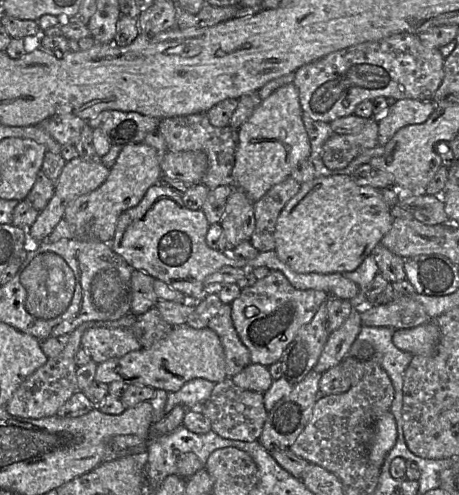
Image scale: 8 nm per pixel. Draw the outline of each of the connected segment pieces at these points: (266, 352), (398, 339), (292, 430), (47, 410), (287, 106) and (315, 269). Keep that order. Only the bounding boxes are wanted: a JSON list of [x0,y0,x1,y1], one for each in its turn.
[[230,270,328,367],[393,320,441,356],[259,371,323,451],[5,313,137,419],[232,83,311,202],[274,175,392,273]]

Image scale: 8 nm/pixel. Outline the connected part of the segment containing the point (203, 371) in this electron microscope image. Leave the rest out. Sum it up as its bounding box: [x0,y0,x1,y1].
[94,323,227,393]

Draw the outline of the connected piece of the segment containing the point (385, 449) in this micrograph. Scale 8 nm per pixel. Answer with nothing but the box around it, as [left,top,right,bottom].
[369,411,397,468]

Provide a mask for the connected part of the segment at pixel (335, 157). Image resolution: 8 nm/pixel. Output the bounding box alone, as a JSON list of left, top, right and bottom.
[321,118,378,170]

